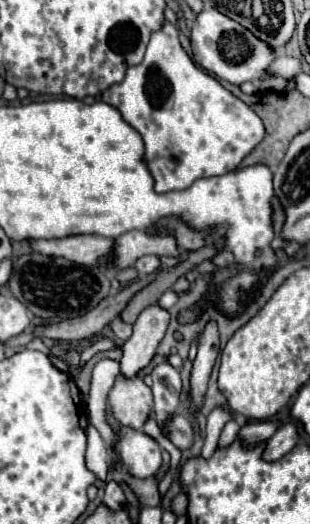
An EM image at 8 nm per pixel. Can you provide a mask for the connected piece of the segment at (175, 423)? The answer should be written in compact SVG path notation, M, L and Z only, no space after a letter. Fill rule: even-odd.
M175 414L169 424L167 424L167 434L169 434L169 440L179 448L179 450L187 450L191 448L193 444L193 428L191 428L191 422L187 420L185 414Z

